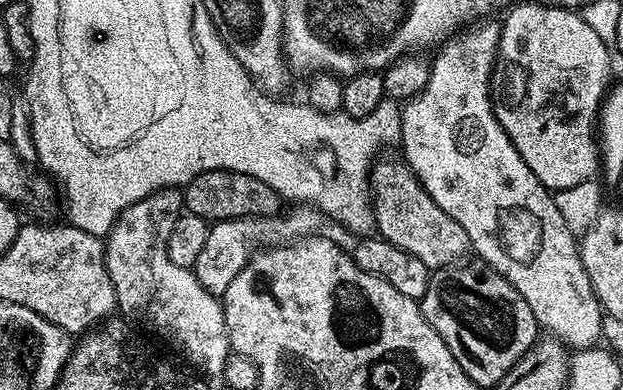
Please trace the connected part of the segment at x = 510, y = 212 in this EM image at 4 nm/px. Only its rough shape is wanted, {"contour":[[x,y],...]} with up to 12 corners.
{"contour":[[502,27],[439,44],[402,158],[572,349],[602,308],[492,108]]}

